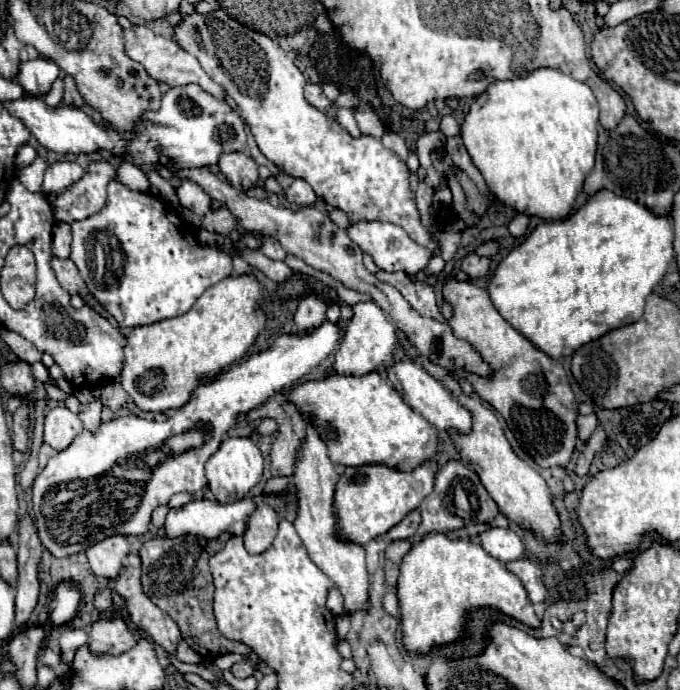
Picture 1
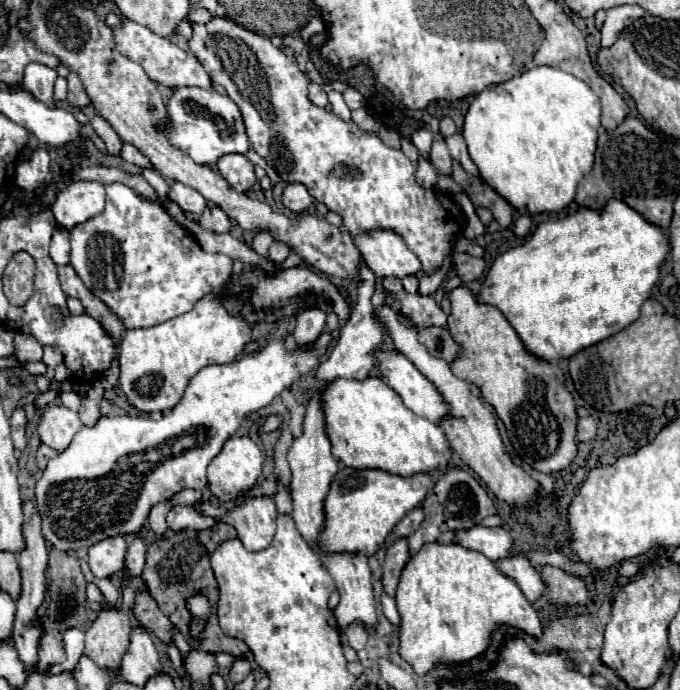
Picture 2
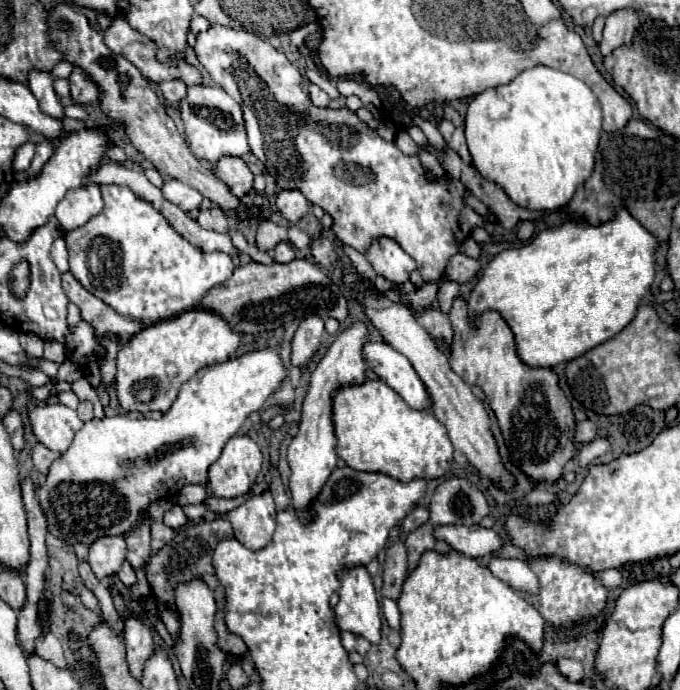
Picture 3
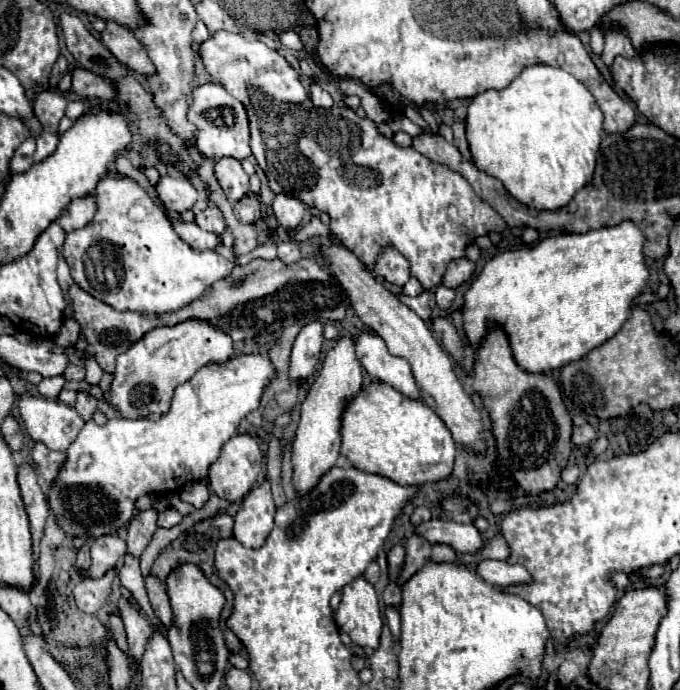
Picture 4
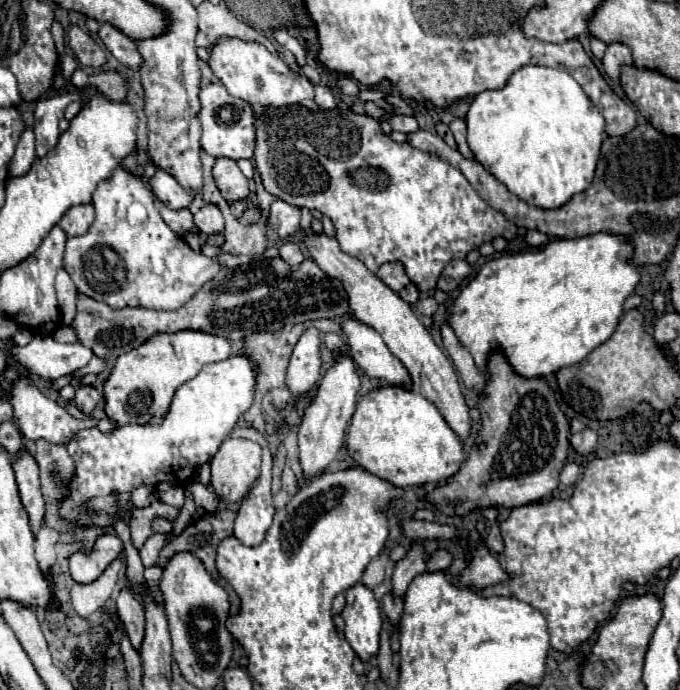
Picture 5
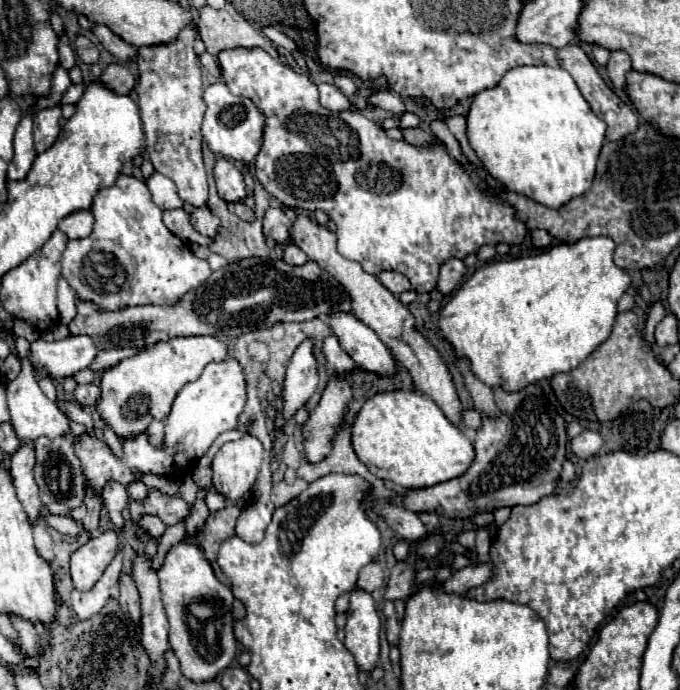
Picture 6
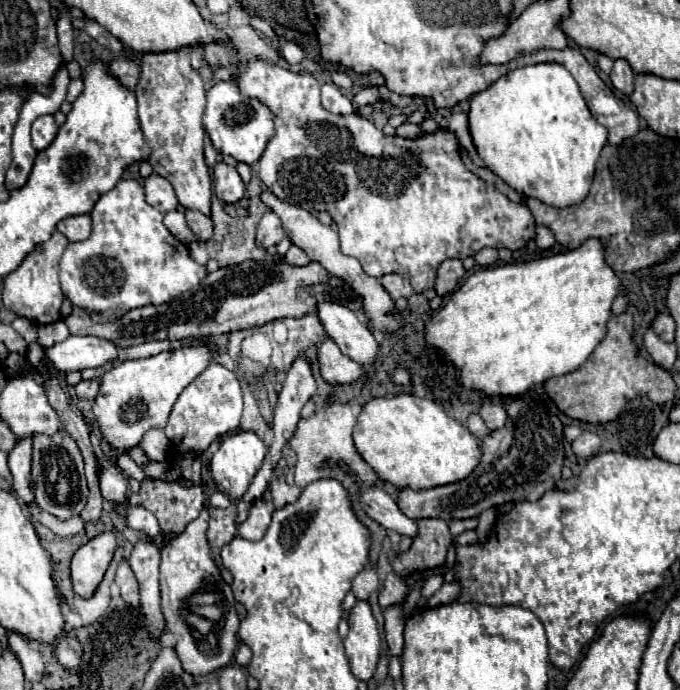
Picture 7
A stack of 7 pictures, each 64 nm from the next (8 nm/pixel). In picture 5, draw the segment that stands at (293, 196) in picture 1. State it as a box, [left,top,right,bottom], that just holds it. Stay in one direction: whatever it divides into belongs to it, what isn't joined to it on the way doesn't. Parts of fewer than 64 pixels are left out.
[268,198,300,240]

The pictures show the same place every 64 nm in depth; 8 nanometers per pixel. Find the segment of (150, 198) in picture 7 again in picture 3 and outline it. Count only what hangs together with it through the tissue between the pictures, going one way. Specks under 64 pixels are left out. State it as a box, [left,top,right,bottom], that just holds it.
[162,180,202,212]

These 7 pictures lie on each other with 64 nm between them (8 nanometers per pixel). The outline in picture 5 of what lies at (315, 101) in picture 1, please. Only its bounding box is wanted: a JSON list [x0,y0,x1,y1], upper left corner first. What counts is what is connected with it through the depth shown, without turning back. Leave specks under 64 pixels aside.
[314,84,336,108]

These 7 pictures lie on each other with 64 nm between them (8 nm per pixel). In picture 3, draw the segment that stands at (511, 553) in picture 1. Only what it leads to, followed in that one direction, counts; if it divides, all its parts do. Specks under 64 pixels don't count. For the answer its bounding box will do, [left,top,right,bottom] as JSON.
[436,526,504,558]

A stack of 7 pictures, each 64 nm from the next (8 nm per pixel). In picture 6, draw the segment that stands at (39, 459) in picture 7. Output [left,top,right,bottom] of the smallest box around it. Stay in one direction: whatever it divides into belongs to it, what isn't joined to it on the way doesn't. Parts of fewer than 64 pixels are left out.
[36,438,84,514]

